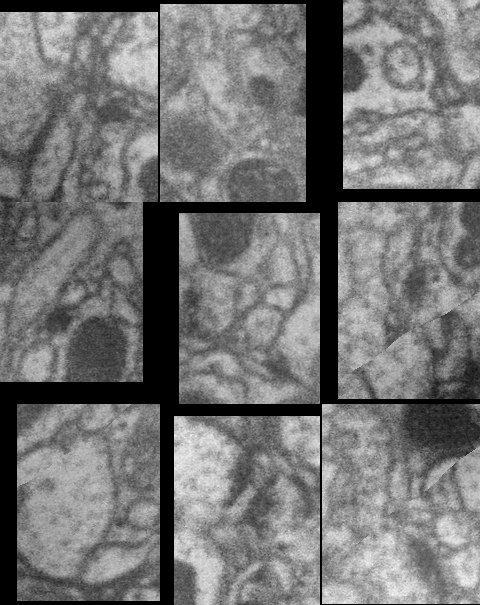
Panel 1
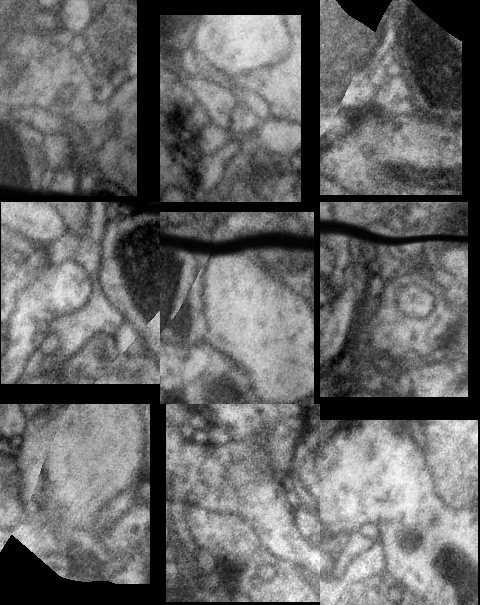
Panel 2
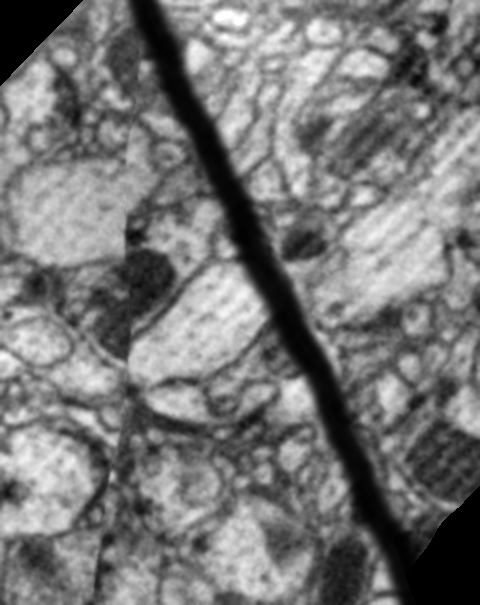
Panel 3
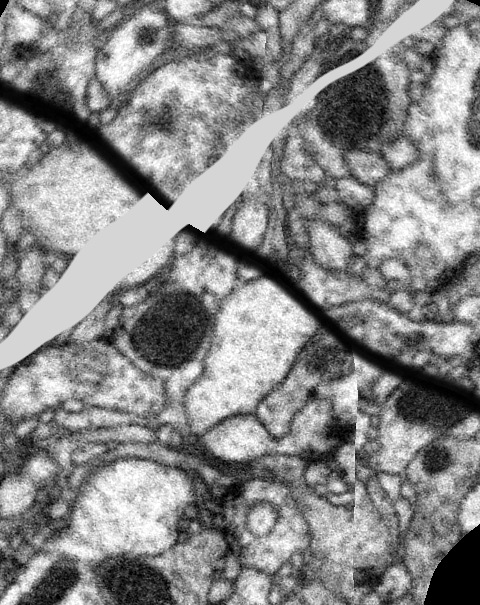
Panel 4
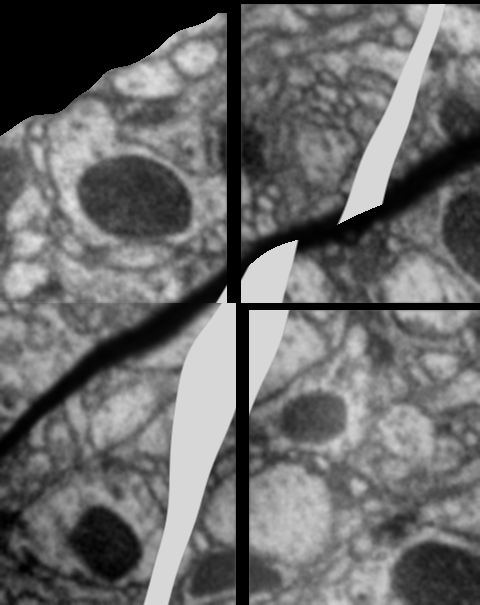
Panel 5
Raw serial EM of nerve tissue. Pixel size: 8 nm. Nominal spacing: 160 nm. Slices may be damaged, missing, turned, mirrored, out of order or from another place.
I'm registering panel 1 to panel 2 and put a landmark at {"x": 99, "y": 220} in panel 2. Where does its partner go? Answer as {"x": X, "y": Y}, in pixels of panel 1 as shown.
{"x": 184, "y": 348}

